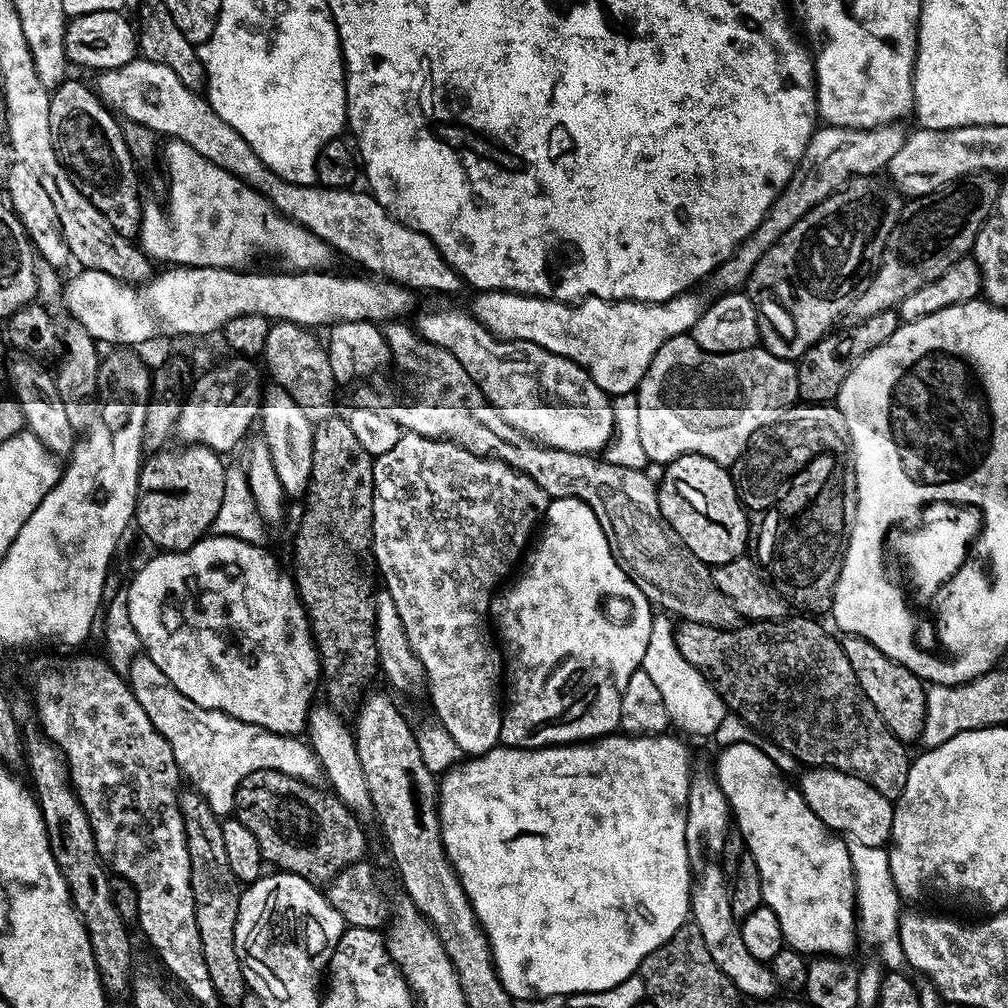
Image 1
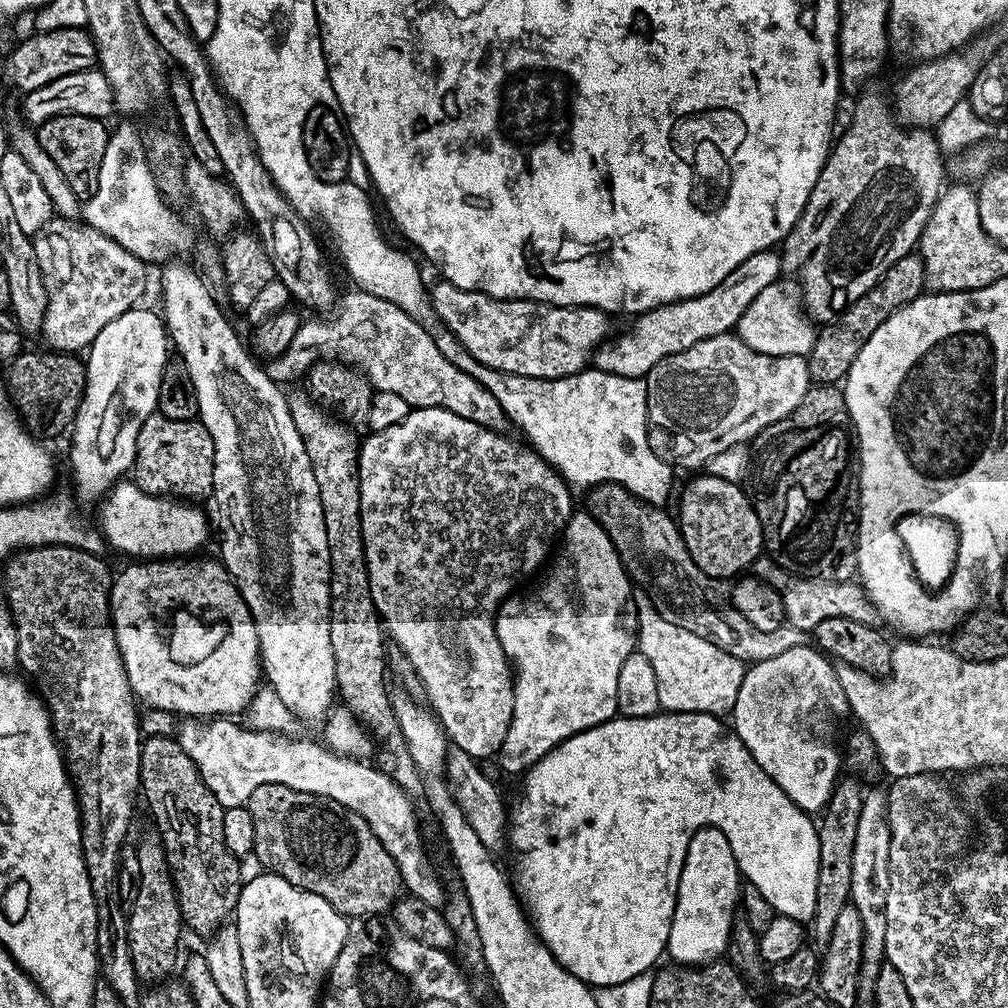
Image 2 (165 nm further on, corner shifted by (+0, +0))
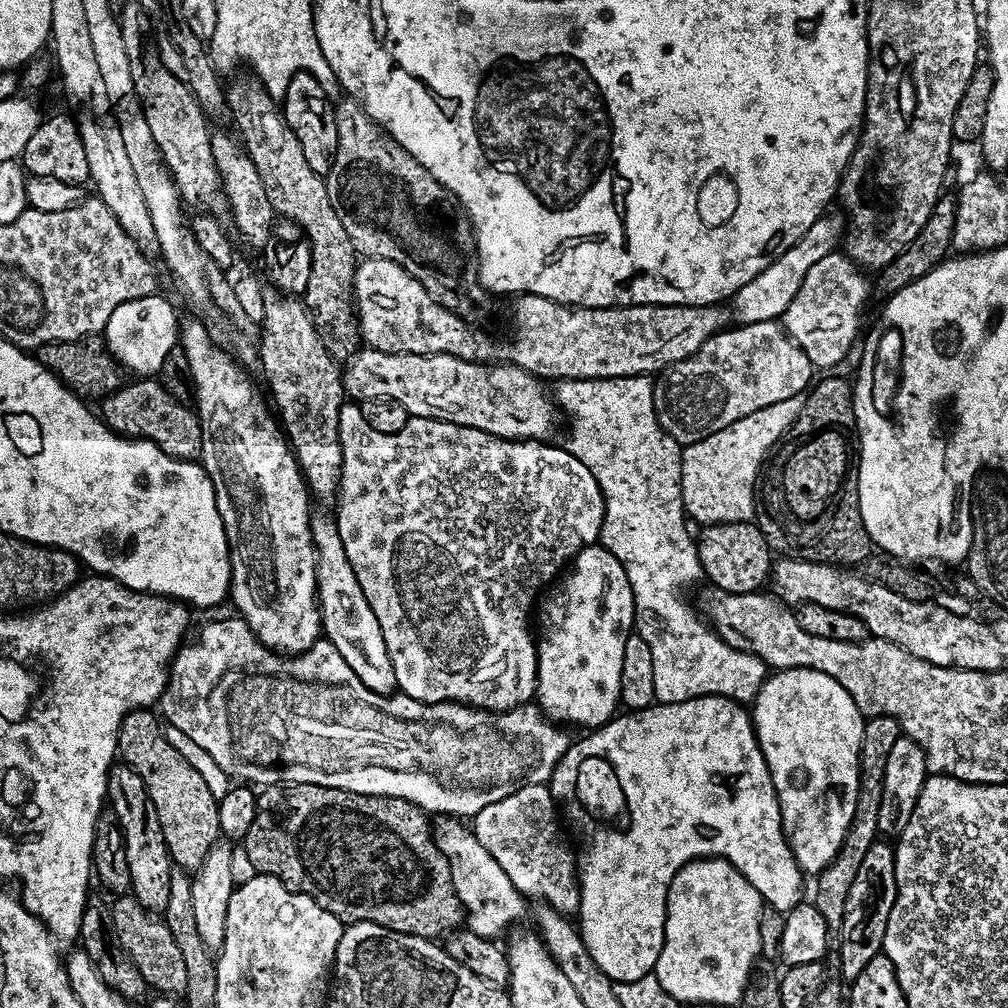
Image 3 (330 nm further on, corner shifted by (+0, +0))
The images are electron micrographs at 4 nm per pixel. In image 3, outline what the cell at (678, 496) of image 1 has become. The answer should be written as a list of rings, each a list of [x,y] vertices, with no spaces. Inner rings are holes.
[[[755,523],[710,524],[698,536],[700,567],[721,592],[755,592],[765,587],[774,563],[766,538]]]

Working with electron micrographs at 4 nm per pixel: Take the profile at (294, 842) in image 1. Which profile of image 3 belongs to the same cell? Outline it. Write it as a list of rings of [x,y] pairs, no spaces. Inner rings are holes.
[[[274,784],[265,787],[257,795],[254,822],[250,825],[248,833],[244,835],[242,847],[250,856],[250,861],[256,867],[257,873],[265,876],[277,876],[292,891],[301,892],[310,898],[314,898],[314,902],[318,902],[318,906],[322,906],[322,910],[330,910],[330,914],[337,916],[341,922],[348,924],[374,922],[378,926],[389,928],[395,932],[410,934],[411,936],[423,936],[425,940],[436,940],[461,927],[460,899],[452,885],[450,868],[446,858],[436,845],[433,825],[424,809],[408,800],[403,800],[397,796],[367,796],[357,792],[347,792],[341,788],[327,788],[317,784]]]

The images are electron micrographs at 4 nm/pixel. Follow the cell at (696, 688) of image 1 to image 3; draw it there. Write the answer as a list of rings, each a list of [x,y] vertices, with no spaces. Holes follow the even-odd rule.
[[[651,375],[615,376],[598,380],[557,380],[550,396],[557,409],[568,415],[566,447],[582,466],[594,474],[604,495],[604,521],[599,543],[626,570],[636,607],[635,635],[650,646],[654,658],[654,694],[661,704],[686,702],[699,696],[725,696],[731,700],[751,702],[766,679],[766,665],[753,652],[730,646],[695,607],[684,601],[680,591],[701,579],[700,549],[694,536],[688,533],[680,483],[682,482],[682,446],[670,434],[660,429],[654,410],[654,383]]]

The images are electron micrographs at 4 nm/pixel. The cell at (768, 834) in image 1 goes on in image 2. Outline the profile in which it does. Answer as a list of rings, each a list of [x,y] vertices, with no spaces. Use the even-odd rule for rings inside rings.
[[[664,712],[646,718],[630,718],[629,716],[617,715],[615,718],[599,724],[593,728],[588,728],[585,732],[574,734],[570,739],[563,740],[556,747],[551,748],[539,762],[533,764],[527,772],[523,773],[522,780],[524,785],[520,788],[520,797],[516,800],[516,805],[510,808],[510,823],[506,828],[506,840],[512,844],[528,844],[528,852],[524,852],[516,860],[516,880],[514,876],[514,891],[523,907],[526,909],[526,915],[536,933],[540,937],[540,941],[544,943],[550,950],[550,954],[559,964],[570,974],[574,974],[574,978],[578,978],[582,983],[595,986],[596,988],[608,987],[611,984],[624,983],[627,979],[634,978],[643,972],[652,968],[651,964],[661,955],[665,955],[668,947],[668,939],[670,938],[670,922],[674,918],[674,906],[676,905],[676,883],[682,874],[682,866],[686,858],[686,846],[688,838],[696,833],[699,828],[720,828],[722,834],[726,834],[726,838],[730,842],[730,846],[736,849],[736,862],[740,866],[740,875],[747,883],[754,885],[761,891],[762,898],[770,902],[776,914],[789,916],[801,922],[811,921],[814,914],[814,898],[818,898],[818,838],[820,833],[817,825],[814,823],[813,817],[807,812],[803,812],[787,794],[780,789],[778,782],[774,782],[774,778],[770,778],[770,774],[766,774],[766,770],[762,770],[762,766],[758,766],[758,762],[754,762],[754,758],[750,754],[750,750],[746,750],[746,746],[742,743],[731,727],[721,717],[712,716],[709,712]]]

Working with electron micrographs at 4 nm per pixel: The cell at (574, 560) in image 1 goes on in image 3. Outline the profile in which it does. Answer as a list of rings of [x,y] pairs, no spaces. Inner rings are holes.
[[[599,543],[581,548],[567,571],[547,589],[546,595],[539,601],[538,616],[539,612],[535,703],[549,720],[561,725],[581,724],[584,730],[595,730],[601,724],[608,723],[618,712],[622,650],[626,646],[626,638],[633,631],[636,619],[630,578],[626,578],[622,562],[618,562],[618,558],[614,558],[614,554],[610,554],[610,550],[606,550]]]

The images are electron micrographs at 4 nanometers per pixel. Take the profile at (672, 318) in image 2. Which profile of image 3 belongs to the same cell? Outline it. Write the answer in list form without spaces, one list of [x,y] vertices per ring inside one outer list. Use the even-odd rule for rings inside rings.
[[[831,214],[821,216],[814,222],[814,226],[810,226],[810,230],[806,230],[806,234],[802,234],[798,242],[794,242],[794,246],[790,246],[790,250],[786,250],[786,254],[782,254],[774,263],[766,266],[762,274],[746,282],[746,286],[742,286],[731,296],[731,315],[735,319],[737,316],[740,324],[753,324],[767,320],[779,321],[784,315],[786,306],[794,302],[794,294],[798,294],[798,286],[802,286],[802,280],[809,273],[810,266],[815,266],[821,258],[826,258],[826,254],[837,251],[845,232],[846,224],[841,217],[839,220]]]

